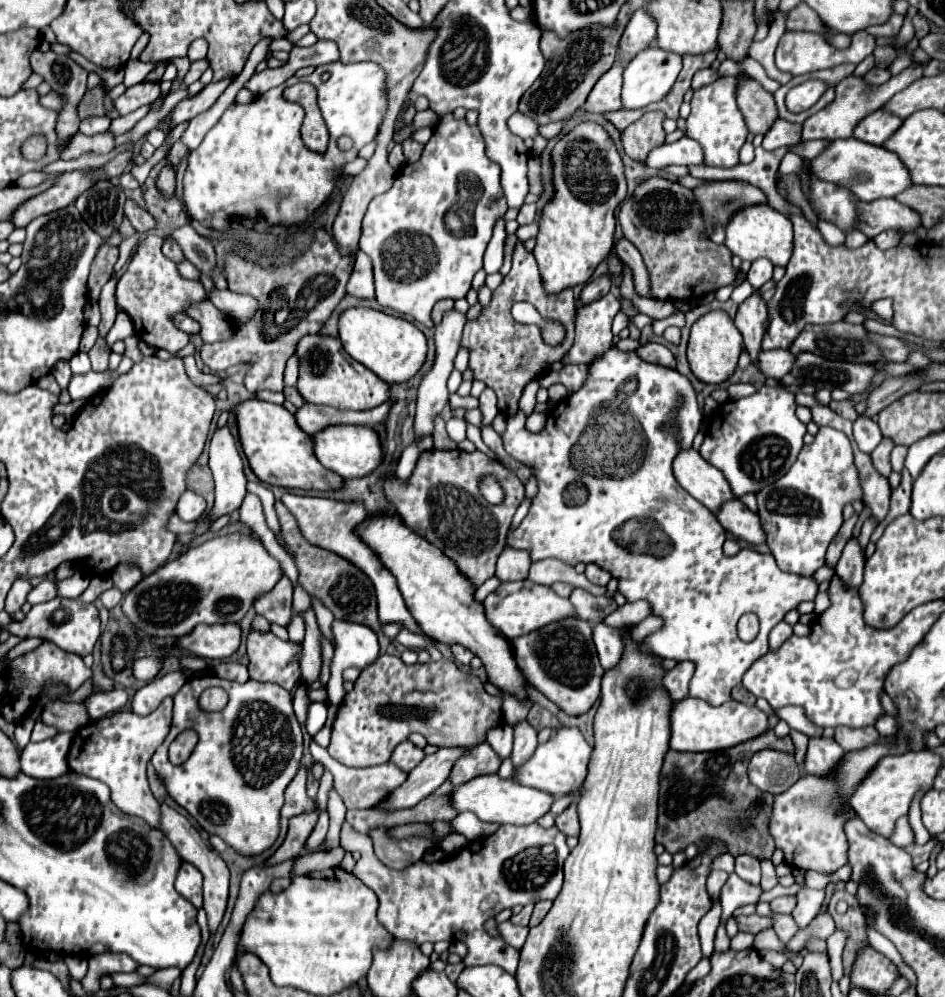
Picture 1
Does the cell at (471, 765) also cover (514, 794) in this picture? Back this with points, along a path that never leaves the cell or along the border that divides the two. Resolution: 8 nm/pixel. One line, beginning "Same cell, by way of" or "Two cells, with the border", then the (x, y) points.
Two cells, with the border (456, 788), (460, 787), (463, 783), (472, 781), (474, 778), (498, 773)

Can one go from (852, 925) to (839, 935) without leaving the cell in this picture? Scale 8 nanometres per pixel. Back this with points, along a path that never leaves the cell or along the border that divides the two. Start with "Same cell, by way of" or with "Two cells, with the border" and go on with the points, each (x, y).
Two cells, with the border (837, 930), (844, 930), (844, 932), (846, 932), (848, 936), (846, 946), (844, 947), (844, 950), (842, 952), (843, 975)

